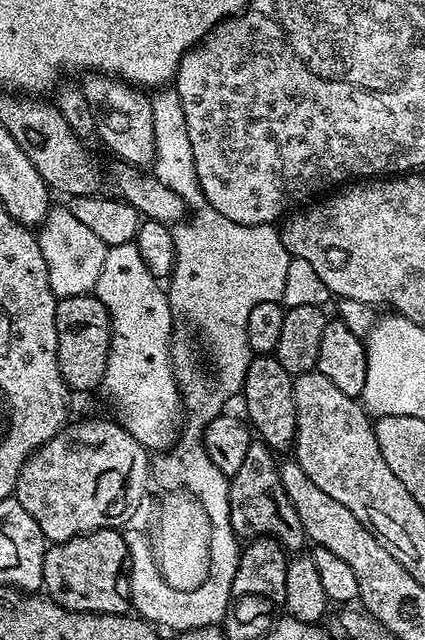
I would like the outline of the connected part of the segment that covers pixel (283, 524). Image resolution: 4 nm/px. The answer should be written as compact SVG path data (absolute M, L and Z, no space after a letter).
M262 441L252 442L241 467L231 475L228 486L228 507L231 528L241 539L273 537L285 549L294 550L292 552L299 551L298 548L302 544L305 545L304 529L298 512L294 511L294 506L290 503L290 498L282 485L277 457Z

